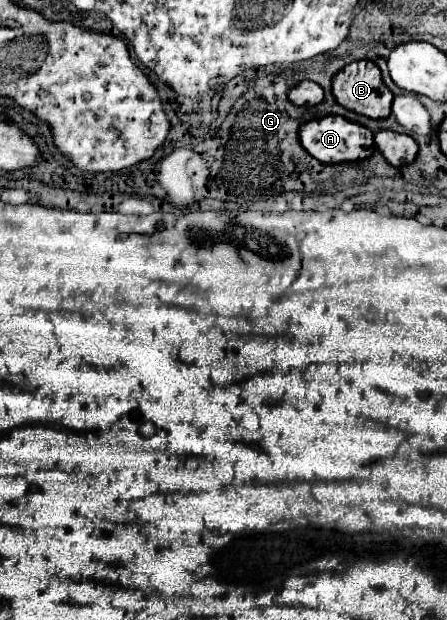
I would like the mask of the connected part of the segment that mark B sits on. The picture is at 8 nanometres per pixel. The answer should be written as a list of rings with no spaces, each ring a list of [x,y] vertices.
[[[354,61],[336,73],[332,81],[336,101],[370,119],[390,117],[392,91],[384,85],[380,69],[372,61]]]

